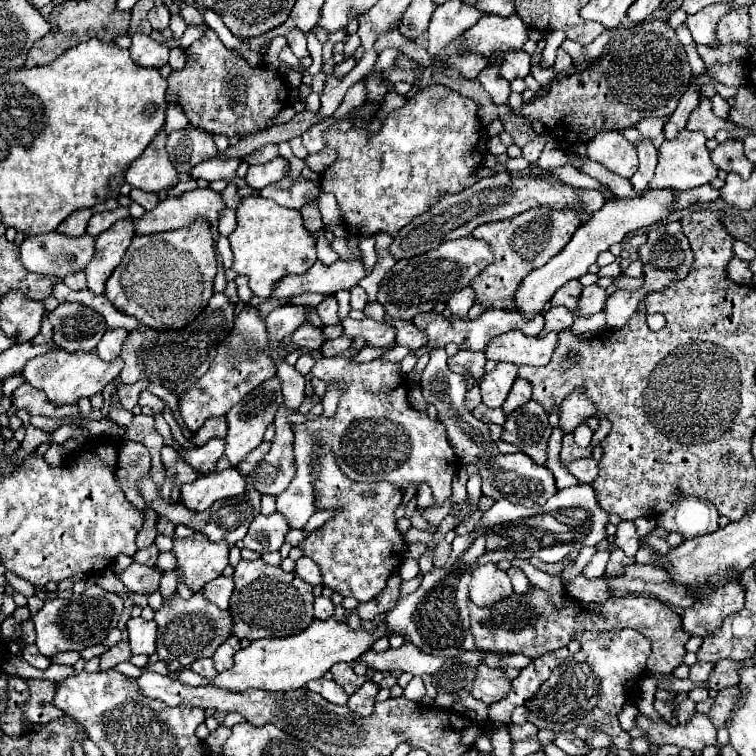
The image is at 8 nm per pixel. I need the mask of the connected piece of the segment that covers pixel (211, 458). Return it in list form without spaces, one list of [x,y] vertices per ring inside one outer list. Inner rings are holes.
[[[215,438],[215,440],[209,440],[205,446],[199,446],[193,450],[183,450],[181,456],[201,474],[209,474],[215,470],[217,460],[223,456],[223,448],[225,448],[223,438]]]

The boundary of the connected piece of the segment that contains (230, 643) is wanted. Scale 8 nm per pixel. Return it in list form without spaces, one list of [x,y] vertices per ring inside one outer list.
[[[231,636],[227,642],[223,642],[223,644],[219,646],[219,650],[217,650],[215,656],[213,656],[213,662],[215,662],[217,672],[225,672],[227,668],[231,668],[233,656],[235,656],[235,652],[237,652],[239,648],[241,648],[241,644],[239,644],[239,638],[235,638],[235,636]]]

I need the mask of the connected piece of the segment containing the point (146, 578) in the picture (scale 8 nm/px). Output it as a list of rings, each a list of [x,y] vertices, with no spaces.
[[[133,562],[127,570],[123,570],[119,574],[119,580],[131,592],[139,592],[139,594],[153,594],[159,588],[159,578],[161,578],[161,574],[155,568],[143,566],[137,562]]]

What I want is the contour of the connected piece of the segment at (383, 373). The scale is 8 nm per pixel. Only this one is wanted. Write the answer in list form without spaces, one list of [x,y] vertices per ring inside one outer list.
[[[323,356],[315,362],[311,376],[323,380],[327,384],[339,382],[341,398],[337,407],[337,414],[333,418],[317,418],[309,424],[293,426],[295,432],[295,464],[297,474],[289,488],[277,496],[277,510],[287,518],[291,528],[303,528],[311,514],[315,512],[315,488],[313,488],[313,444],[327,444],[337,460],[341,472],[353,482],[389,482],[397,488],[407,488],[411,484],[429,484],[435,496],[435,506],[441,506],[445,498],[451,494],[451,480],[457,472],[457,458],[449,444],[447,430],[439,420],[431,420],[427,412],[419,412],[409,406],[407,402],[407,380],[401,372],[401,362],[389,360],[371,360],[353,364],[353,356]]]

